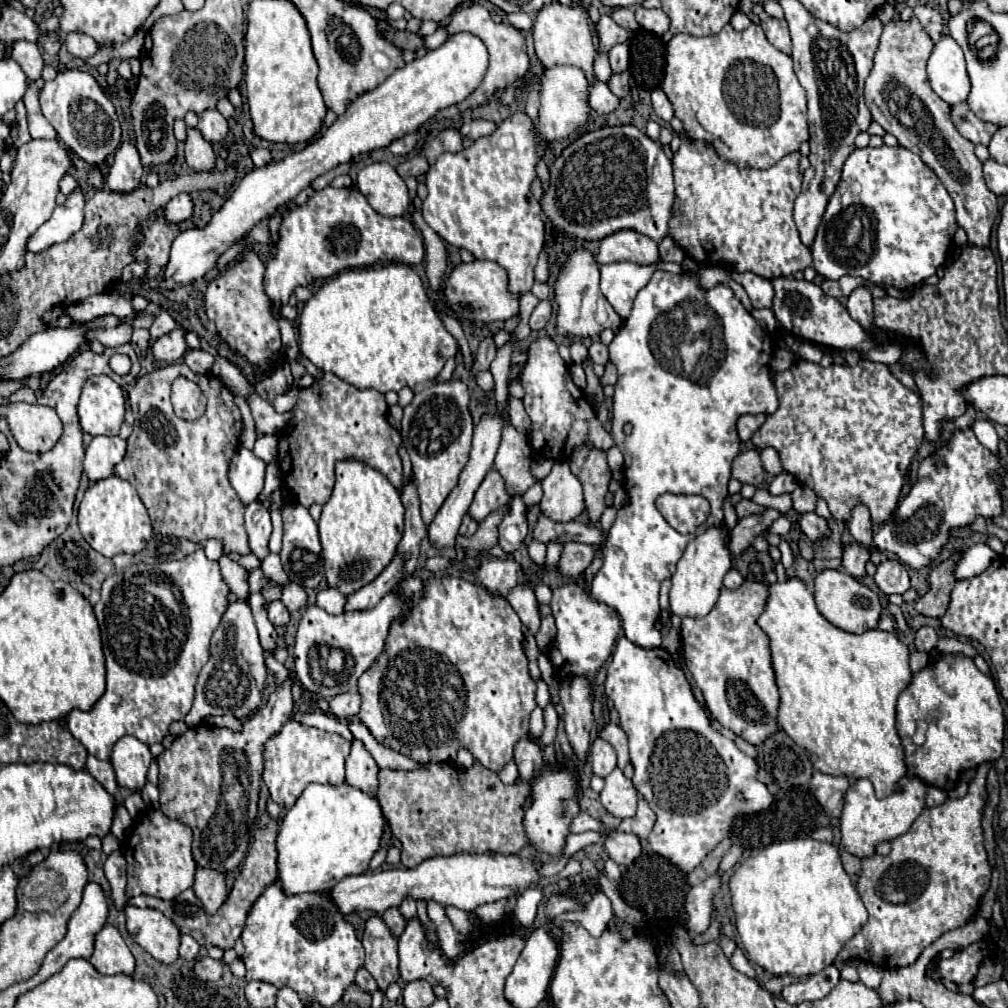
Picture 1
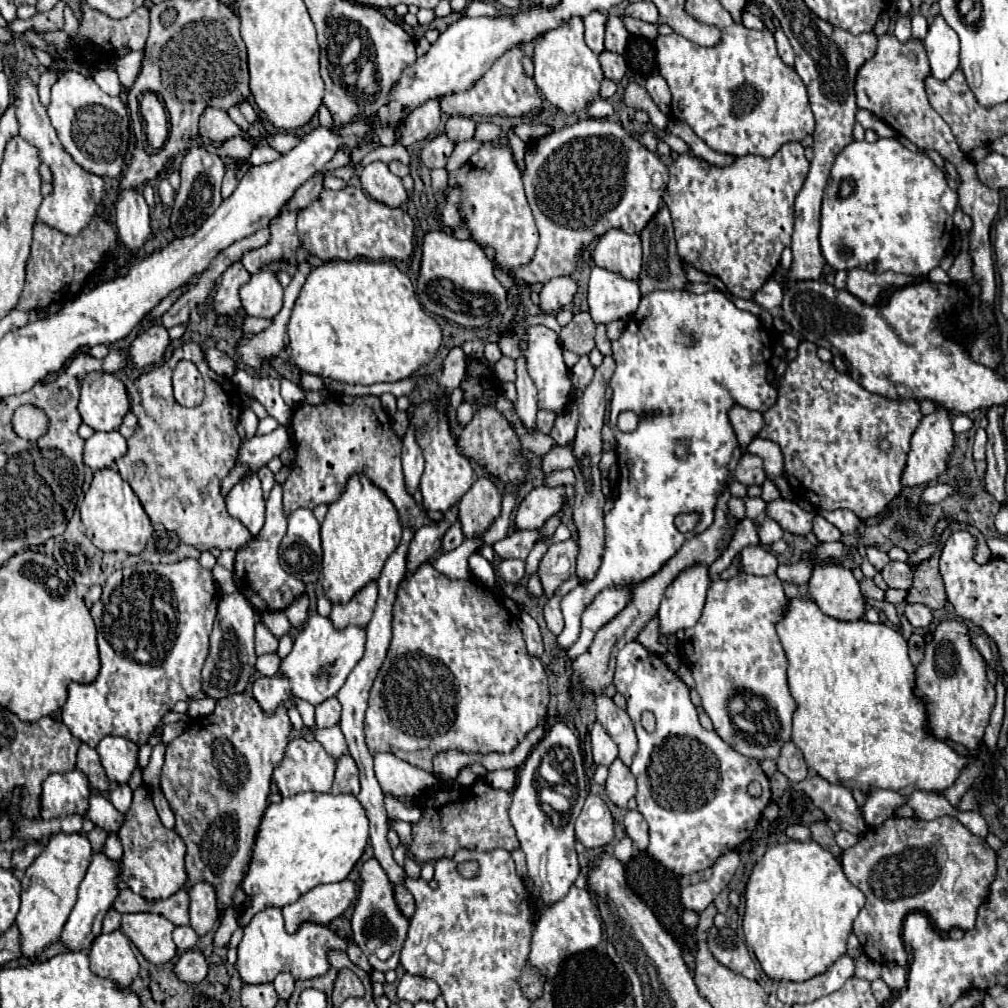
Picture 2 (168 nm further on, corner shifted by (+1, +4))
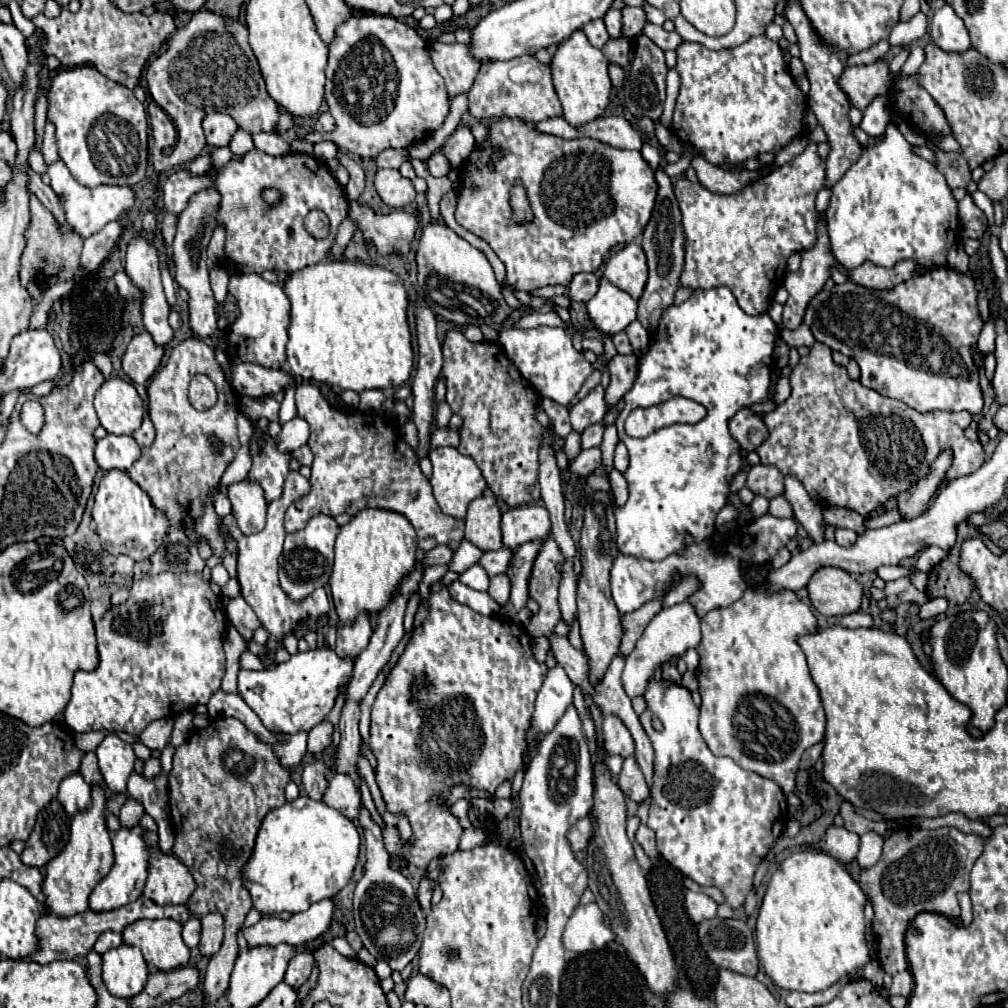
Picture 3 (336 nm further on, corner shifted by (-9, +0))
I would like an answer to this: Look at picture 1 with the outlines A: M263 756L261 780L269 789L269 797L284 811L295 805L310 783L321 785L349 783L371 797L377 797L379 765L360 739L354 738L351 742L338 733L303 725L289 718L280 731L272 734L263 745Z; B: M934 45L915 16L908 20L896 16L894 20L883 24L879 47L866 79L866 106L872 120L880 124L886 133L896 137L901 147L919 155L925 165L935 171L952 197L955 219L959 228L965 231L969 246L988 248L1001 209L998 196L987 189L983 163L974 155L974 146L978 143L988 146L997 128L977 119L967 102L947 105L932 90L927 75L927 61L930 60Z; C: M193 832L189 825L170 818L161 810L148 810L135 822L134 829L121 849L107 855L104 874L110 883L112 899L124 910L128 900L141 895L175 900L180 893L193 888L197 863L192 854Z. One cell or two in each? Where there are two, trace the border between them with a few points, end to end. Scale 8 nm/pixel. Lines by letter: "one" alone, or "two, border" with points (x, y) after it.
A: two, border (351, 742), (349, 753), (345, 759), (345, 782)
B: two, border (951, 106), (950, 119), (955, 128), (974, 145)
C: two, border (121, 848), (122, 856), (126, 861), (124, 895), (127, 900)

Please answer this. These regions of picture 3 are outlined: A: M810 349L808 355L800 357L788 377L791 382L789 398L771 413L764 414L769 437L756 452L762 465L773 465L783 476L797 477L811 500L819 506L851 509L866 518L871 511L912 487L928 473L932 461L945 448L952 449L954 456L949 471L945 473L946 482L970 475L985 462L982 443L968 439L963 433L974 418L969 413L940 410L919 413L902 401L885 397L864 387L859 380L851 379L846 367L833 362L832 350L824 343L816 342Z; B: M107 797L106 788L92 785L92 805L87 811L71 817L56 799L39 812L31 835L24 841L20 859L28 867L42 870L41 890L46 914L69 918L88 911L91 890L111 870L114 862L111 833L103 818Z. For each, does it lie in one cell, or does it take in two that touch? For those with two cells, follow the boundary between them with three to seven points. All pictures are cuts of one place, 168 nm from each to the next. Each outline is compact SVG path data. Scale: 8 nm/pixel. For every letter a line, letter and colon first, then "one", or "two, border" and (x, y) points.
A: one
B: two, border (72, 817), (67, 841), (42, 869)

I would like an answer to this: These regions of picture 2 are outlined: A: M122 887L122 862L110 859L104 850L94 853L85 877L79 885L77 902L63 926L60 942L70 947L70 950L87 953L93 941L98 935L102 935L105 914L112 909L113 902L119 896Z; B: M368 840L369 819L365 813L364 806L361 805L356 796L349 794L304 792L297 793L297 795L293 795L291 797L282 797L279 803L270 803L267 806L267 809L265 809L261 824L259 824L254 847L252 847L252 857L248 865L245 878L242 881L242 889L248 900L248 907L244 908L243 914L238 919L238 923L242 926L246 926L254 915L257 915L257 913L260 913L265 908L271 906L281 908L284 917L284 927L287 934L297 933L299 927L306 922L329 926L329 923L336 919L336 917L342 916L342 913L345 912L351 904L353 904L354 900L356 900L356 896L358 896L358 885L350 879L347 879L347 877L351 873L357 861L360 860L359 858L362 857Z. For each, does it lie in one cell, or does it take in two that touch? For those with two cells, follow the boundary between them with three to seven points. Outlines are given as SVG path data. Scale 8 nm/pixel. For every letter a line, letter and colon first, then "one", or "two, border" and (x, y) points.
A: one
B: two, border (346, 879), (316, 884), (292, 903), (285, 904), (281, 908)

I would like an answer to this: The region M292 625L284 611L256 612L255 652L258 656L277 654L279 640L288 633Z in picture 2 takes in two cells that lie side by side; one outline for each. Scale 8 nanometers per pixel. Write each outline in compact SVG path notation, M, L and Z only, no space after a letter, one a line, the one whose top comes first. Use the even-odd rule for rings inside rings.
M265 611L263 614L260 614L260 622L263 623L278 640L288 633L292 627L284 611Z
M256 612L256 637L254 639L255 652L258 656L277 654L279 640L260 622L260 612Z

